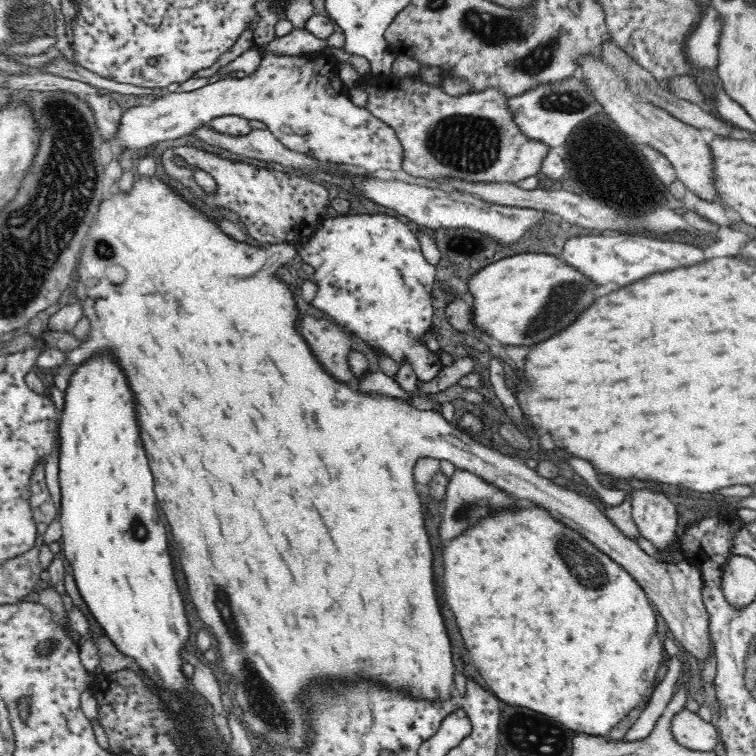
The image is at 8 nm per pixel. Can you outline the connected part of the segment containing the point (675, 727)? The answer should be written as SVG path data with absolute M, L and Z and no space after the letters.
M683 709L670 722L670 732L678 745L696 752L712 752L720 742L715 723L709 723L699 718L697 713Z

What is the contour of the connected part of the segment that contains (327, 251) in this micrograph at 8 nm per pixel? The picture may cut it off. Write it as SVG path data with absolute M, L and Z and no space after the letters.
M384 214L342 215L325 220L320 227L317 234L304 246L296 246L302 260L316 270L311 277L316 285L312 306L329 314L342 327L346 326L378 356L388 356L399 367L407 362L420 382L434 380L443 367L438 352L426 347L424 334L432 324L432 298L429 291L436 288L436 268L426 263L416 232L412 232L408 224Z

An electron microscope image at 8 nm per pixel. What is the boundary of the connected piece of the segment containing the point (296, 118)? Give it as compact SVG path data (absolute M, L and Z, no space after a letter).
M324 49L317 53L317 56L313 55L296 55L296 56L274 56L273 54L268 54L264 56L261 60L261 65L259 69L251 74L246 75L244 78L238 80L236 77L228 79L219 79L212 84L207 84L192 90L189 92L181 91L167 91L164 90L158 98L154 99L151 102L141 104L135 107L130 107L122 114L120 120L120 126L118 126L118 132L116 132L116 138L110 140L111 150L114 155L119 156L119 152L124 148L128 147L130 151L137 152L140 148L146 148L146 146L152 146L157 142L162 142L162 140L176 140L176 138L182 138L186 134L194 134L198 128L206 126L212 119L215 119L219 116L239 116L240 118L248 120L260 120L266 124L267 129L282 143L286 148L292 149L294 152L299 152L313 159L318 159L326 163L340 163L348 166L361 167L364 171L370 171L373 173L385 173L389 170L400 170L402 162L402 151L399 140L397 140L395 132L387 124L384 124L384 121L378 120L371 112L368 112L368 109L365 107L356 106L346 95L342 94L342 85L343 82L340 80L340 77L337 73L337 68L340 62L336 61L334 57L331 57L330 54L327 54Z

